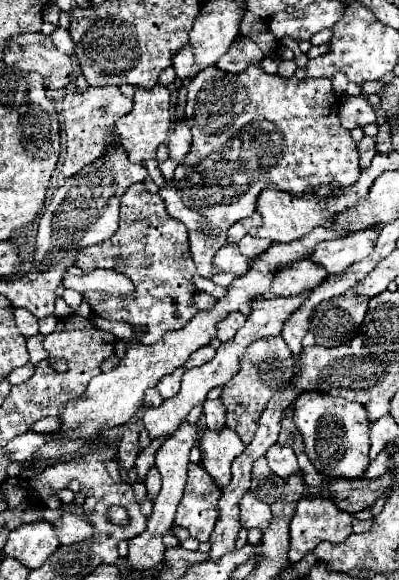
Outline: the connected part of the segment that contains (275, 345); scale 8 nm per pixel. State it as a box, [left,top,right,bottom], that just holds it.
[220,337,296,445]

